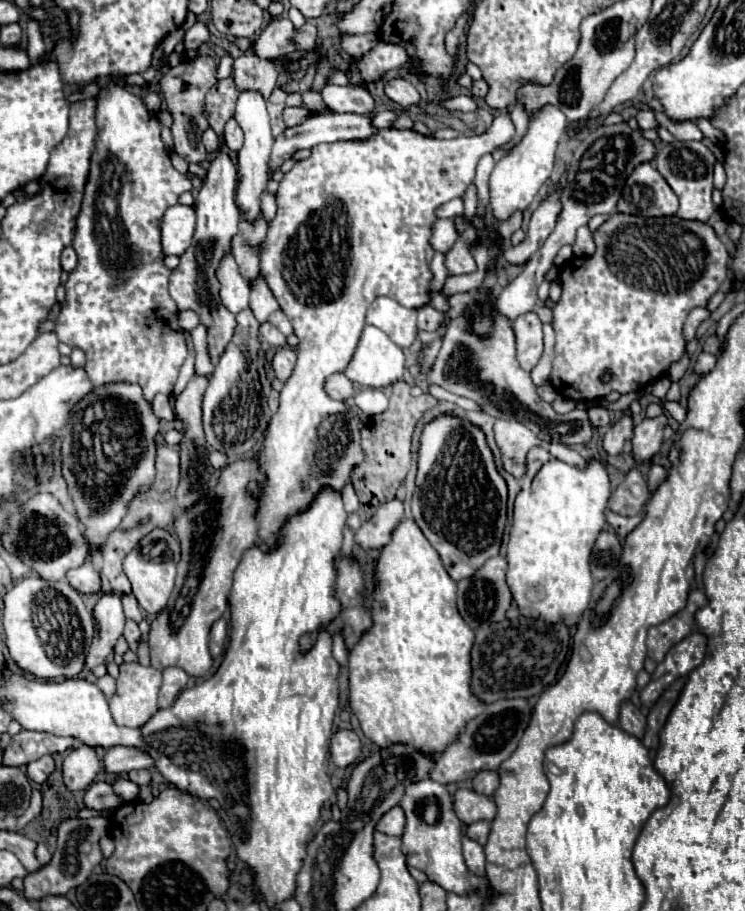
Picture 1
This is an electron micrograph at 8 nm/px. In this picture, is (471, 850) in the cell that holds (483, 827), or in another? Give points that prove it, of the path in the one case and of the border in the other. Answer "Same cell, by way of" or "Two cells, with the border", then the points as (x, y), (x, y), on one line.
Two cells, with the border (466, 826), (466, 835), (471, 840), (473, 840), (473, 842), (477, 842), (477, 844), (480, 844), (484, 847)

